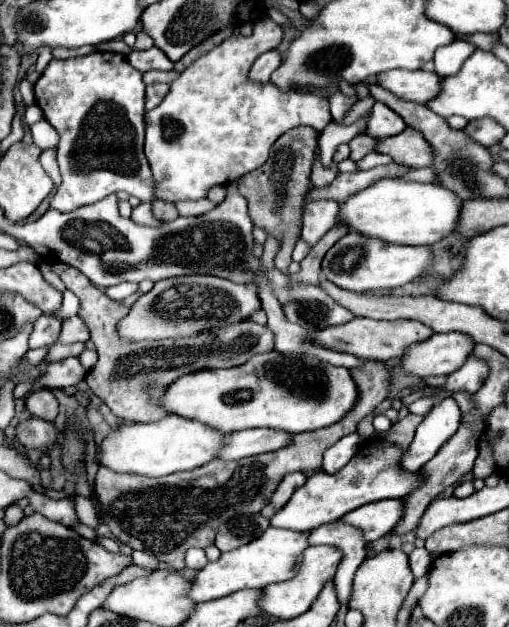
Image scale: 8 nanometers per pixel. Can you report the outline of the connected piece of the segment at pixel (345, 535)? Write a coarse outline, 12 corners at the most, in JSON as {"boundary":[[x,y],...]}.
{"boundary":[[340,520],[312,530],[310,546],[342,550],[336,596],[348,606],[352,578],[368,542]]}

